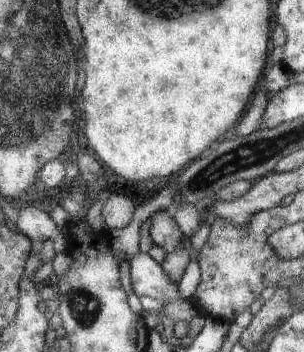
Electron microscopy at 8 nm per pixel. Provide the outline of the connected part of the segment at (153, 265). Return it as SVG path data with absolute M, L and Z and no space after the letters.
M142 251L129 258L132 290L138 297L151 297L159 303L181 300L179 284L163 270L163 265Z

